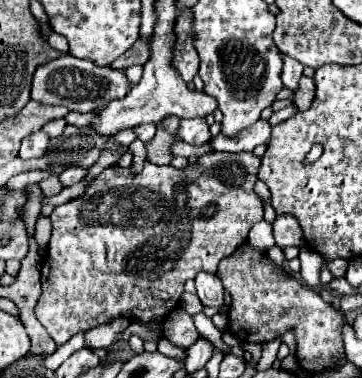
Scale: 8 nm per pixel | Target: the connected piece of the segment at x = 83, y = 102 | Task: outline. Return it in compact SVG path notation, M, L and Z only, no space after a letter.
M65 54L37 68L31 86L31 100L41 104L61 104L77 112L91 112L97 108L105 108L105 104L115 98L123 98L129 92L129 88L131 84L123 70L111 70L109 66L101 68L89 60Z

